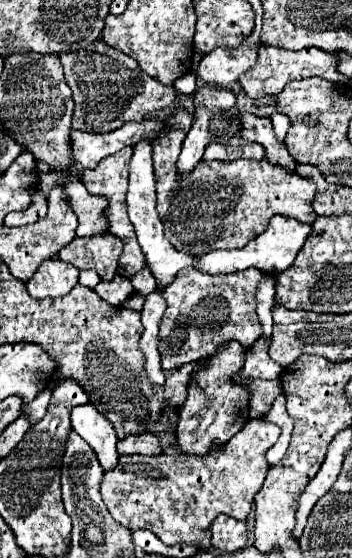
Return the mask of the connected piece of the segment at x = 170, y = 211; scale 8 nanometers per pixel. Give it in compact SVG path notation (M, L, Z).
M176 110L168 120L170 130L162 134L154 146L154 170L156 170L156 210L164 222L164 234L176 250L186 254L208 252L216 248L242 248L256 234L264 232L274 214L296 218L312 224L316 214L312 210L312 198L316 184L310 178L302 178L262 160L236 160L236 162L200 162L192 174L176 178L176 158L180 154L180 142L184 132L192 124L192 116L186 110Z

